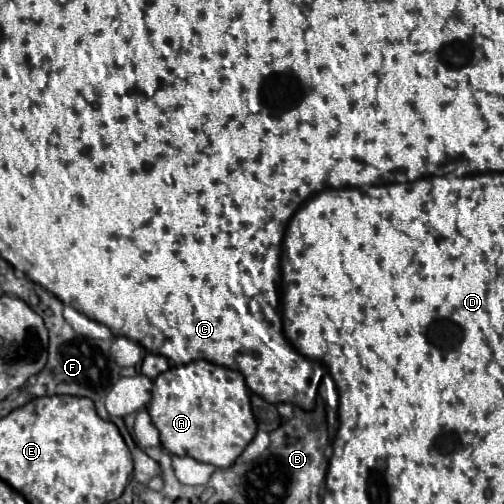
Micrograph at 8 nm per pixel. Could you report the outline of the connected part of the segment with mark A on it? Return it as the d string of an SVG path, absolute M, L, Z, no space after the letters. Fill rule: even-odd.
M204 359L170 367L166 373L160 373L154 379L148 413L166 451L178 457L192 457L214 467L234 465L256 435L248 387L240 371L232 371Z

